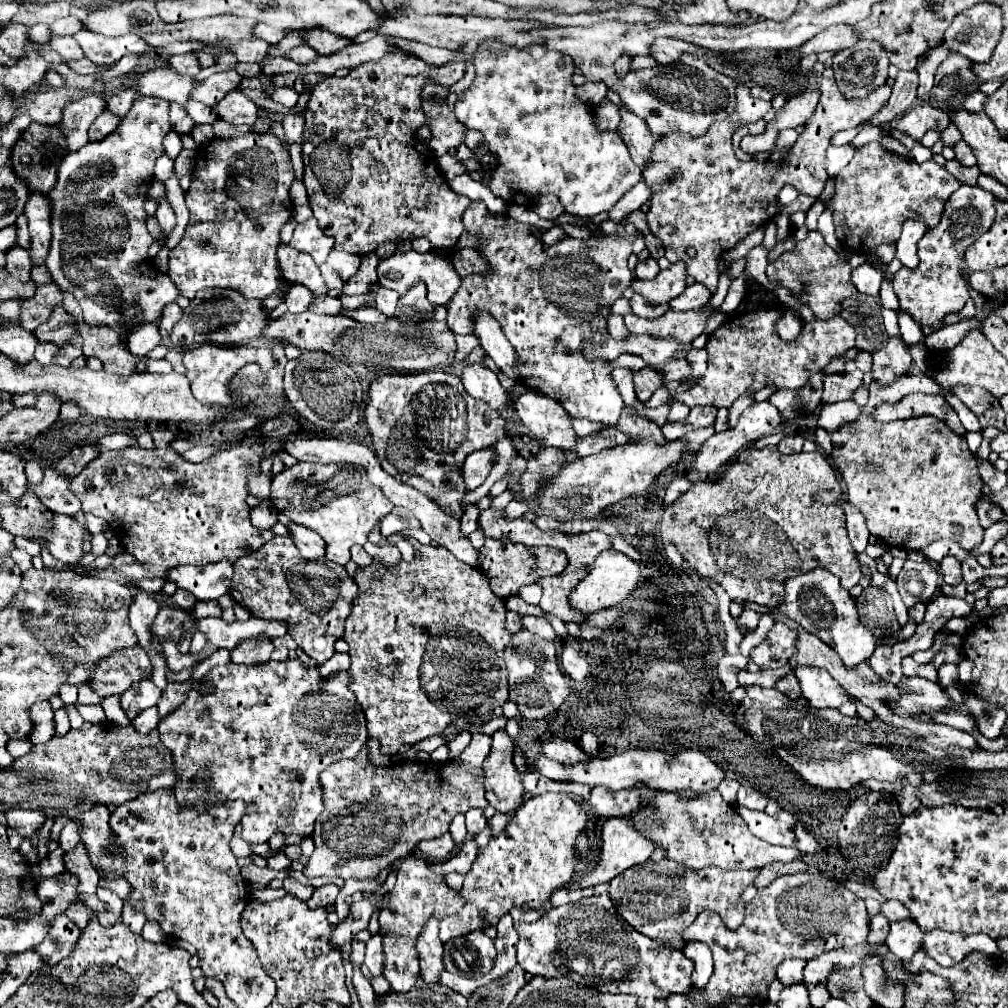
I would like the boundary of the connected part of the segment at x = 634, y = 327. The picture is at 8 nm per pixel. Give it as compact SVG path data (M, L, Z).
M704 304L702 308L696 310L686 310L686 312L674 312L668 310L664 316L656 320L640 318L636 314L626 314L624 322L630 334L650 334L650 336L674 336L684 344L690 344L694 338L698 338L708 320L720 314L720 306L710 306Z

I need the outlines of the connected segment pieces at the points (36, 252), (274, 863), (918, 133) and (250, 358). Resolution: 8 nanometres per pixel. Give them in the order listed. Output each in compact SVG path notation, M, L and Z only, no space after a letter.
M32 192L28 196L26 208L28 216L28 230L30 230L30 256L34 260L34 266L42 266L46 262L46 252L50 248L50 200L46 194Z
M278 852L278 854L268 858L268 868L270 870L284 870L288 866L290 866L290 858L284 852Z
M928 104L914 106L910 112L906 112L900 120L894 122L896 128L910 134L914 140L922 140L922 136L930 128L944 130L948 124L950 124L950 114L944 112L942 108L934 108L934 106L928 106Z
M204 344L204 346L192 348L184 354L184 366L188 368L186 376L192 384L192 392L194 392L196 400L200 400L204 404L230 404L230 398L226 394L226 384L236 374L236 370L248 362L258 362L262 370L268 370L276 364L270 348L254 348L250 344L236 344L236 346Z

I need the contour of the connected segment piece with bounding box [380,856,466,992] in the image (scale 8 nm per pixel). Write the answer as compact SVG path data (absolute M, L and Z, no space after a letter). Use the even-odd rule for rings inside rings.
M408 856L400 862L396 886L390 890L390 902L380 914L380 936L382 936L382 944L384 944L384 970L382 970L382 976L388 980L388 984L392 986L394 992L408 992L414 986L414 982L420 978L420 960L418 960L416 940L418 940L422 928L426 926L426 920L430 920L430 916L434 916L436 920L452 916L454 912L462 910L462 904L466 904L466 902L462 900L460 890L450 888L444 876L438 876L436 872L430 872L430 862L428 860Z

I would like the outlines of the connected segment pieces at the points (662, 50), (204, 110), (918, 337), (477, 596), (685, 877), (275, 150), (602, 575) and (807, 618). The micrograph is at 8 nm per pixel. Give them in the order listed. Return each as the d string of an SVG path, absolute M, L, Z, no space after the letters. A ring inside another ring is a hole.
M656 38L652 44L652 58L660 64L670 64L676 62L678 56L682 54L702 54L702 46L694 42L684 42L684 40L670 40L670 38Z
M188 102L186 110L194 118L196 124L212 124L214 120L218 120L216 112L210 106L204 106L202 102Z
M906 314L898 316L898 326L900 326L900 336L904 338L906 344L912 346L912 344L920 344L920 342L924 340L922 328L918 328L918 326L910 320L910 316L906 316Z
M406 538L406 542L410 542L414 546L414 550L420 552L420 556L414 556L412 562L400 560L394 566L384 566L382 562L372 560L370 566L356 570L356 574L352 578L358 584L358 596L352 600L352 612L346 618L346 630L344 630L344 640L350 644L348 654L352 658L352 666L348 670L352 676L350 688L356 694L356 698L362 704L362 710L366 714L368 736L376 738L380 742L380 754L384 754L384 756L396 754L398 748L402 748L404 744L416 744L428 736L442 734L444 728L458 716L488 714L496 706L502 706L508 700L508 670L504 664L504 648L510 644L510 634L504 628L506 606L504 606L502 598L492 592L492 588L488 586L488 580L482 576L482 572L478 572L474 566L458 560L450 550L440 548L440 546L420 544L416 538Z
M660 860L660 862L644 862L634 868L622 872L622 876L610 882L610 900L618 914L640 934L650 936L662 944L674 944L682 948L684 942L680 938L680 930L694 922L694 918L704 912L712 910L718 912L724 924L734 930L744 920L744 902L740 894L752 886L752 880L758 876L760 870L720 870L720 868L702 868L690 870L680 862L674 860Z
M248 132L240 138L220 140L214 138L210 146L198 150L196 170L192 184L186 192L186 206L190 210L190 224L178 248L170 250L170 270L168 276L178 286L180 294L192 300L198 290L208 286L222 286L242 292L246 298L266 298L282 287L289 287L282 281L276 262L276 248L280 244L280 228L292 216L290 186L294 182L294 170L290 152L284 142L272 132ZM200 242L206 242L202 248Z
M608 548L598 554L596 566L584 580L578 582L578 586L570 592L568 600L574 610L582 614L592 614L592 612L598 612L598 610L604 610L622 602L626 596L630 596L636 590L638 580L640 580L640 566L626 554L616 552L614 548Z
M814 568L810 572L798 574L784 582L784 600L776 608L778 614L786 614L794 622L798 622L810 634L816 634L824 640L836 654L844 660L846 666L856 666L862 660L868 660L876 648L872 634L860 624L856 600L848 590L840 586L838 576L830 574L826 568Z

